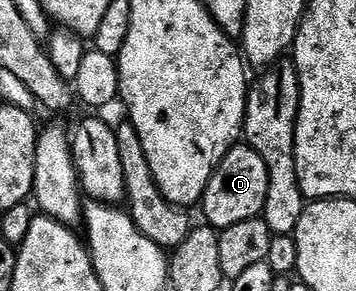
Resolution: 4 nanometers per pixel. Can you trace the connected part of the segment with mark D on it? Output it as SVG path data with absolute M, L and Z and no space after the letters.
M238 143L219 161L209 180L203 197L204 219L210 228L222 230L260 217L265 210L268 185L269 171L263 158L259 158L257 151L248 144Z

